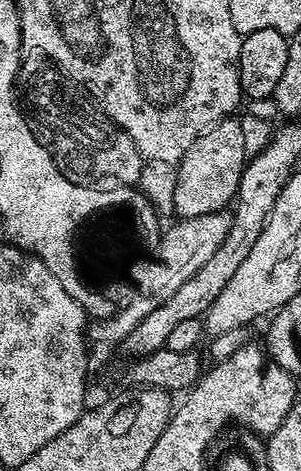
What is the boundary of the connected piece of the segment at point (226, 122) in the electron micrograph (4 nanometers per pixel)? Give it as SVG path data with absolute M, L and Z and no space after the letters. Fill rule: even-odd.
M238 116L224 117L216 125L210 125L177 162L177 168L174 170L175 190L173 191L176 218L217 213L226 210L234 202L235 193L239 190L241 183L243 167L249 160L245 151L242 125L243 122Z

